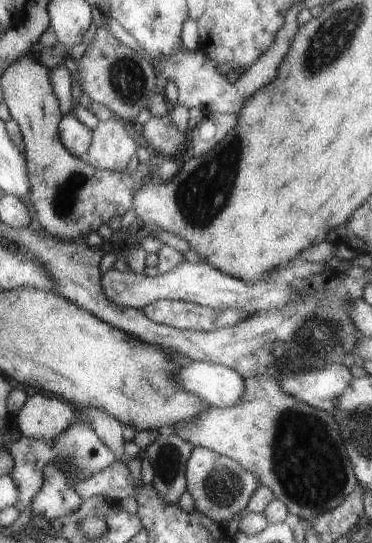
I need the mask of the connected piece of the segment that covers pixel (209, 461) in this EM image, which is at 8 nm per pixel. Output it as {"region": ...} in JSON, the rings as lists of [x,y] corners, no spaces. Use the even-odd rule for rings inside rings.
{"region":[[[192,447],[184,463],[186,491],[194,503],[194,510],[223,527],[234,515],[245,510],[248,499],[259,486],[256,477],[240,467],[236,461],[217,455],[204,447]]]}

